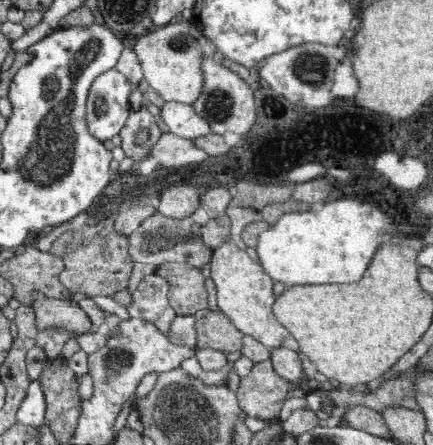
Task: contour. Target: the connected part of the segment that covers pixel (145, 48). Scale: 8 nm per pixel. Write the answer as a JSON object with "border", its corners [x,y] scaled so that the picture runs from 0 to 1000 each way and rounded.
{"border":[[[434,47],[388,49],[353,70],[323,70],[309,97],[309,115],[323,139],[326,162],[337,187],[379,222],[381,229],[409,227],[443,236],[464,211],[469,173],[464,137],[476,126],[457,88],[439,76],[443,54]]]}

